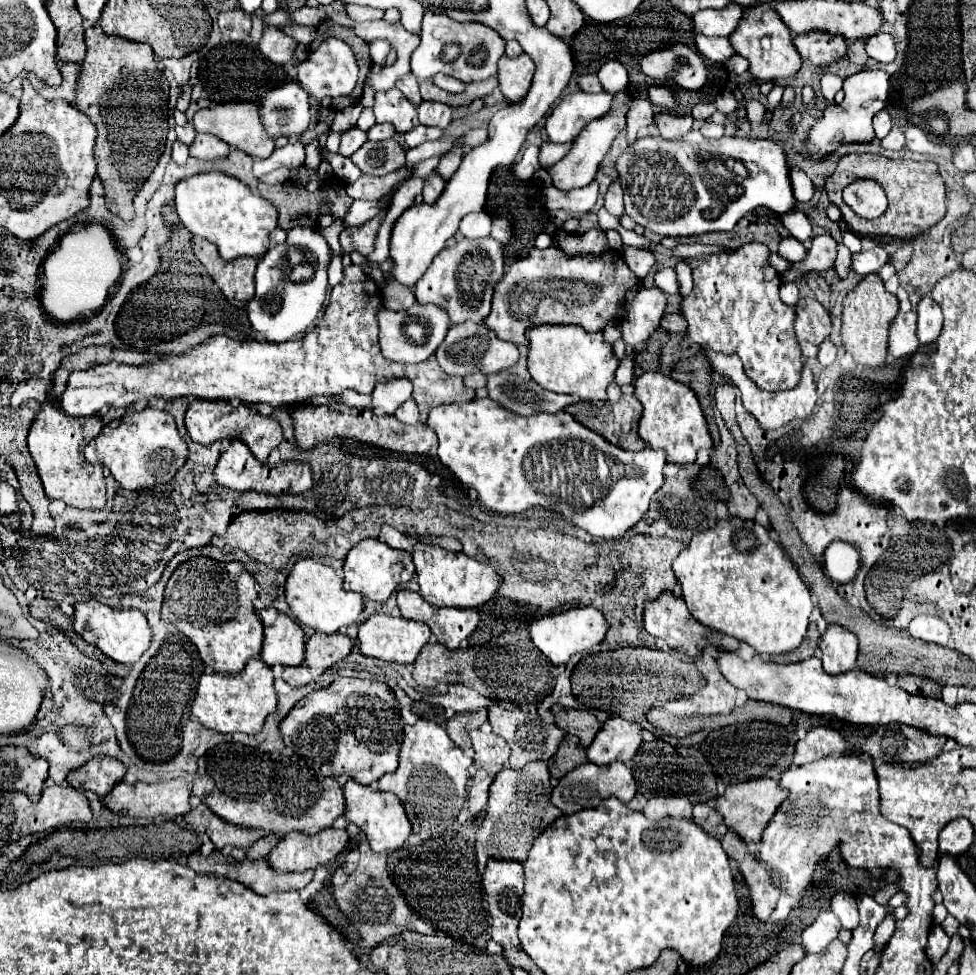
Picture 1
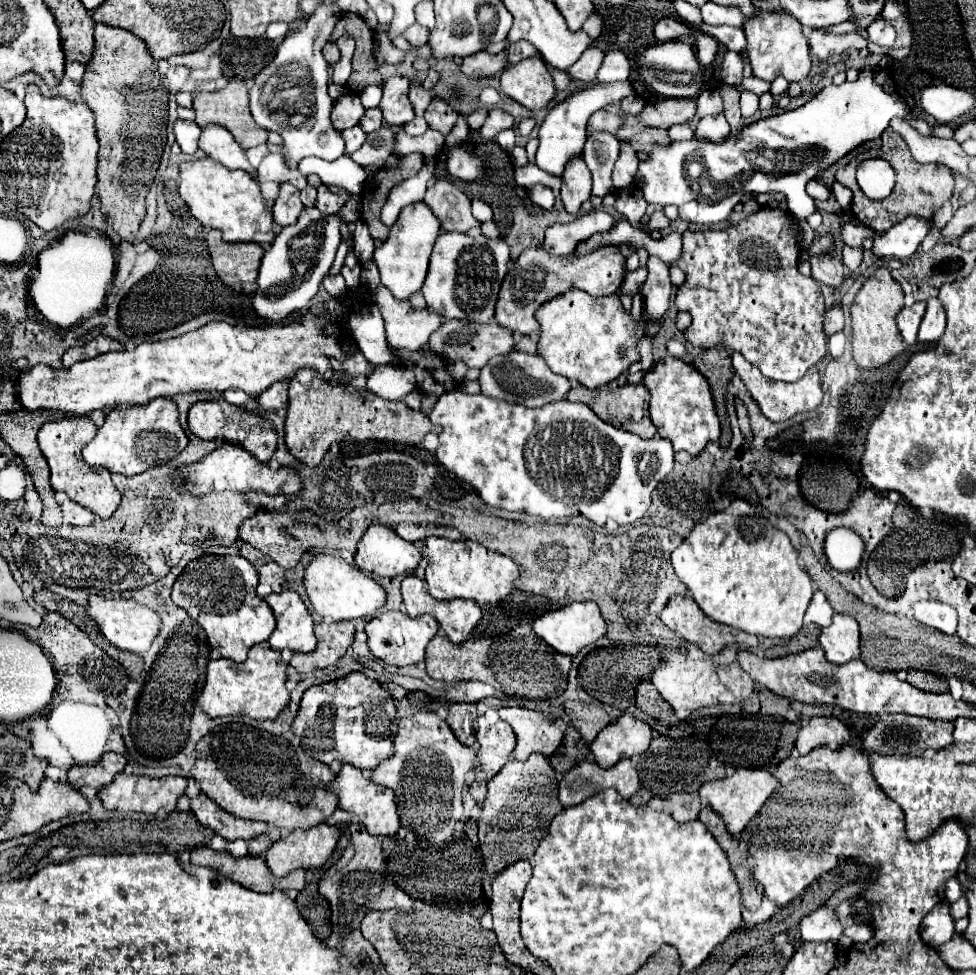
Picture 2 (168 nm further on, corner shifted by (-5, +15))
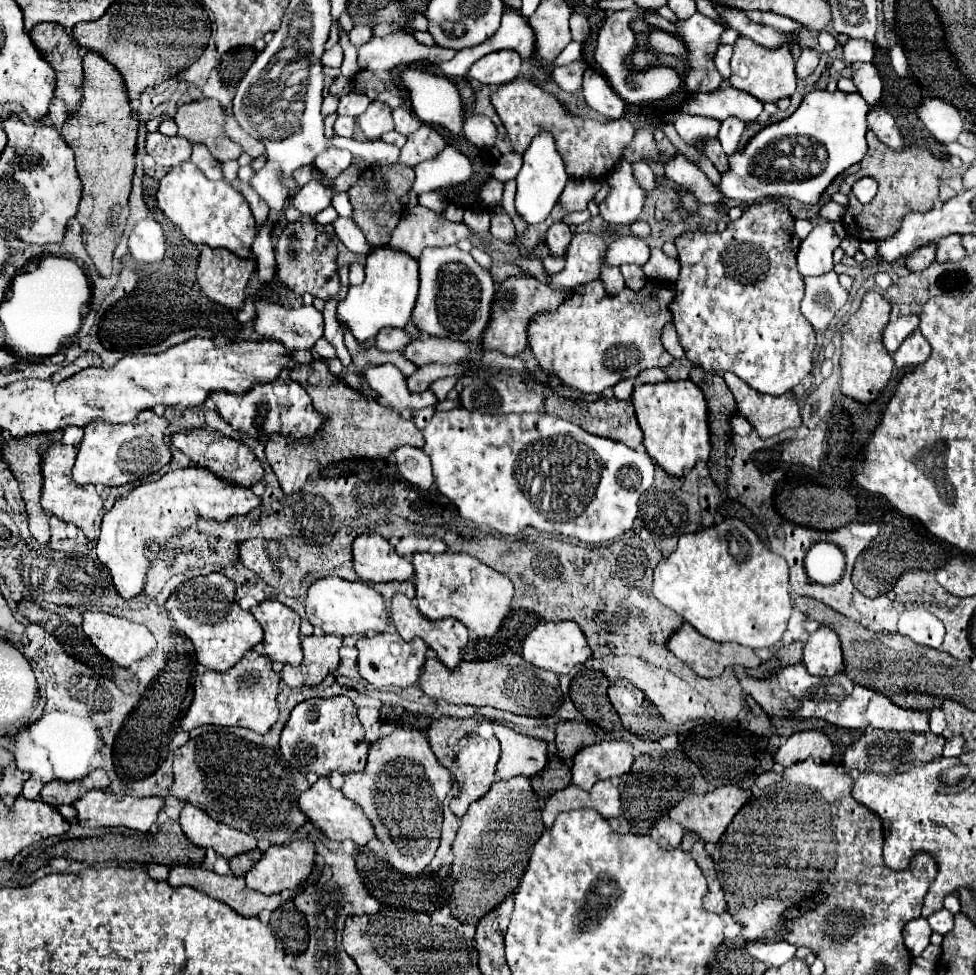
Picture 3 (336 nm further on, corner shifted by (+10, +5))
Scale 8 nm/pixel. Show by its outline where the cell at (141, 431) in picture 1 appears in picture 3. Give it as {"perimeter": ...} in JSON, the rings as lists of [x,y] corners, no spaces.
{"perimeter":[[[153,410],[141,412],[129,424],[109,424],[103,420],[87,424],[73,466],[73,480],[77,484],[123,486],[127,482],[133,482],[133,478],[143,478],[161,470],[171,460],[171,448],[163,438],[165,428],[167,420],[157,416]]]}

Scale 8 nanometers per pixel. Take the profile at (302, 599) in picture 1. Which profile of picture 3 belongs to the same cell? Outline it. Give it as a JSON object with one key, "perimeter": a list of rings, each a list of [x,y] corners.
{"perimeter":[[[339,576],[317,578],[305,596],[305,612],[313,626],[319,626],[325,634],[335,636],[373,636],[385,630],[387,612],[379,592],[369,588],[365,582],[349,582]]]}

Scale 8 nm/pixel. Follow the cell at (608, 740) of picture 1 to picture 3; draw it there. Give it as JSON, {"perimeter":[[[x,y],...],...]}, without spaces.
{"perimeter":[[[625,740],[585,746],[573,758],[573,784],[583,790],[591,790],[597,780],[623,776],[629,772],[633,760],[633,746]]]}

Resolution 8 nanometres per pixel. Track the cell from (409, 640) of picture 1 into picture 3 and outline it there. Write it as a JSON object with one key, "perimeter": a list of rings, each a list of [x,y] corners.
{"perimeter":[[[375,634],[375,636],[363,636],[357,640],[357,650],[359,650],[359,674],[375,688],[389,688],[389,686],[399,686],[407,688],[413,686],[421,674],[423,662],[425,662],[425,652],[427,646],[421,638],[413,638],[411,642],[405,642],[399,638],[399,634]]]}

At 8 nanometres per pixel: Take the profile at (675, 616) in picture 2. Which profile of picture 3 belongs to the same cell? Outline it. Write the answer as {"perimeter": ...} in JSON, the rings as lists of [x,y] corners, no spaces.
{"perimeter":[[[687,622],[671,634],[671,638],[667,640],[667,648],[703,678],[713,678],[713,676],[721,674],[727,666],[735,666],[735,664],[743,664],[747,668],[755,668],[761,664],[761,660],[757,658],[757,654],[751,648],[745,648],[745,646],[739,646],[733,642],[727,642],[727,644],[713,642],[713,640],[705,638],[703,634],[697,634],[697,630],[693,630],[693,626],[689,626]]]}

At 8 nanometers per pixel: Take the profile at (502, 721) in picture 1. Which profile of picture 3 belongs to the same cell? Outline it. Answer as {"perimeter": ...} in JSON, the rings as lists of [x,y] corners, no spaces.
{"perimeter":[[[493,724],[495,736],[501,742],[501,758],[497,762],[497,778],[509,780],[517,774],[533,776],[547,762],[547,742],[519,734],[503,724]]]}

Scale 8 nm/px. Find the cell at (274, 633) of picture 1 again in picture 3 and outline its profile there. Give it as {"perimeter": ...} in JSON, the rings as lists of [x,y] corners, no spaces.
{"perimeter":[[[265,600],[251,608],[251,614],[261,624],[265,636],[253,648],[257,654],[283,664],[301,664],[299,642],[299,614],[281,604],[279,600]]]}

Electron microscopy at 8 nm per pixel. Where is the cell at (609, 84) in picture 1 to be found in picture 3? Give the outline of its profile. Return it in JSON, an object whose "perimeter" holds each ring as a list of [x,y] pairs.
{"perimeter":[[[589,68],[583,76],[583,96],[585,102],[597,110],[599,114],[617,120],[625,112],[625,102],[619,98],[619,94],[613,94],[613,88],[609,86],[607,78],[599,72]]]}

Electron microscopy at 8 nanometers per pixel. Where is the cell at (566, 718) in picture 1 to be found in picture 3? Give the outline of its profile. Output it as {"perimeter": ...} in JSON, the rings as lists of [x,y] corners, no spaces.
{"perimeter":[[[561,720],[557,722],[555,728],[555,744],[557,744],[557,752],[565,762],[571,762],[571,758],[589,744],[595,744],[595,730],[591,728],[591,724],[579,724],[579,722],[571,722],[571,720]]]}

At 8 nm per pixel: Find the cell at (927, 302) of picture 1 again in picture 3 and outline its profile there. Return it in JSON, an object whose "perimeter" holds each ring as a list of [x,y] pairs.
{"perimeter":[[[915,330],[903,344],[901,348],[893,354],[895,366],[903,368],[903,366],[919,366],[923,364],[931,354],[931,346],[925,340],[925,336],[921,334],[921,330]]]}

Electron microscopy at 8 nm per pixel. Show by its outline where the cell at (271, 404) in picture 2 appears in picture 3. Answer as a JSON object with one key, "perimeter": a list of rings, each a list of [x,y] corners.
{"perimeter":[[[283,370],[281,378],[277,382],[269,382],[265,386],[255,386],[249,390],[249,394],[233,396],[233,394],[213,394],[211,398],[217,406],[217,412],[235,428],[251,438],[257,438],[261,442],[267,442],[267,438],[275,432],[283,432],[291,438],[303,438],[309,434],[315,434],[319,426],[323,424],[323,416],[315,412],[311,398],[305,394],[305,390],[289,378],[289,372]]]}

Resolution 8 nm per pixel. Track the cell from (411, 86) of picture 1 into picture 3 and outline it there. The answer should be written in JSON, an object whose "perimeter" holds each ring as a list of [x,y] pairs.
{"perimeter":[[[399,106],[393,110],[393,120],[395,120],[395,130],[409,136],[411,132],[415,132],[421,126],[421,120],[417,116],[413,116],[413,112],[407,106]]]}

